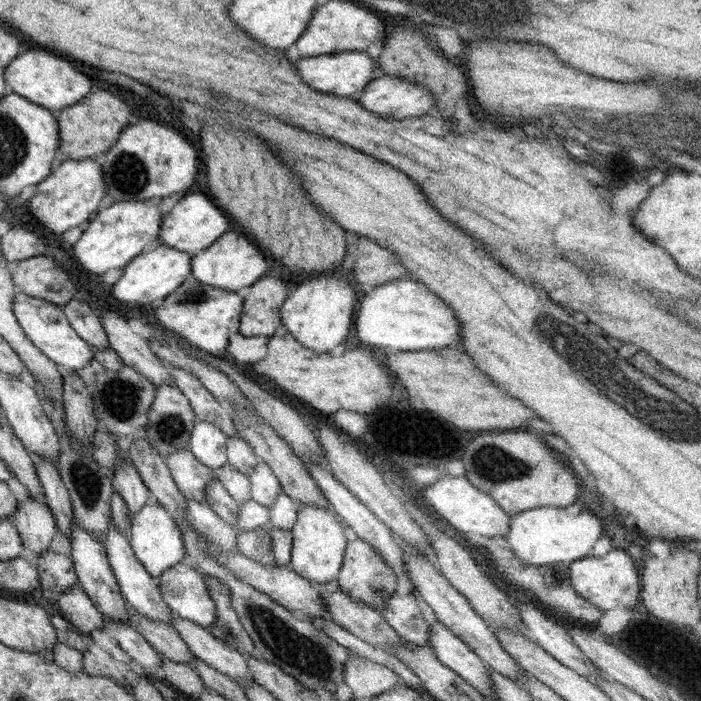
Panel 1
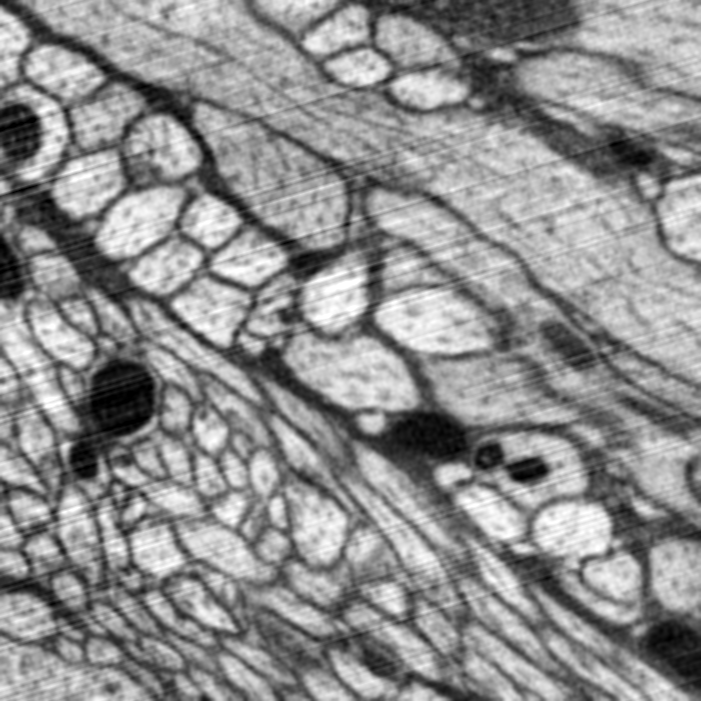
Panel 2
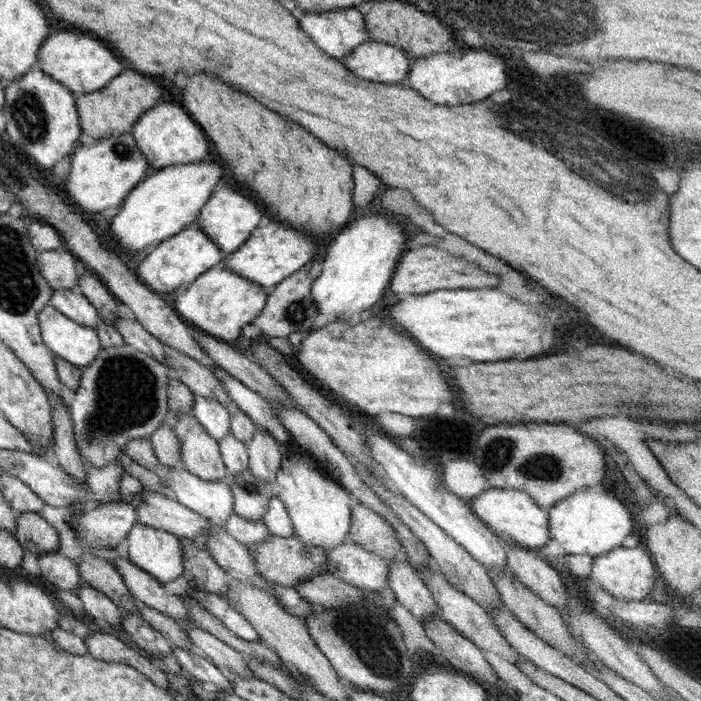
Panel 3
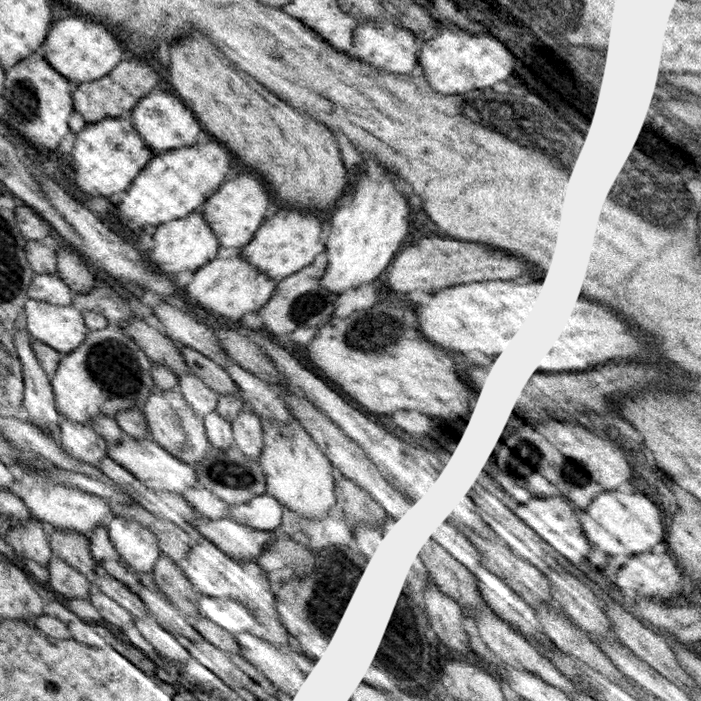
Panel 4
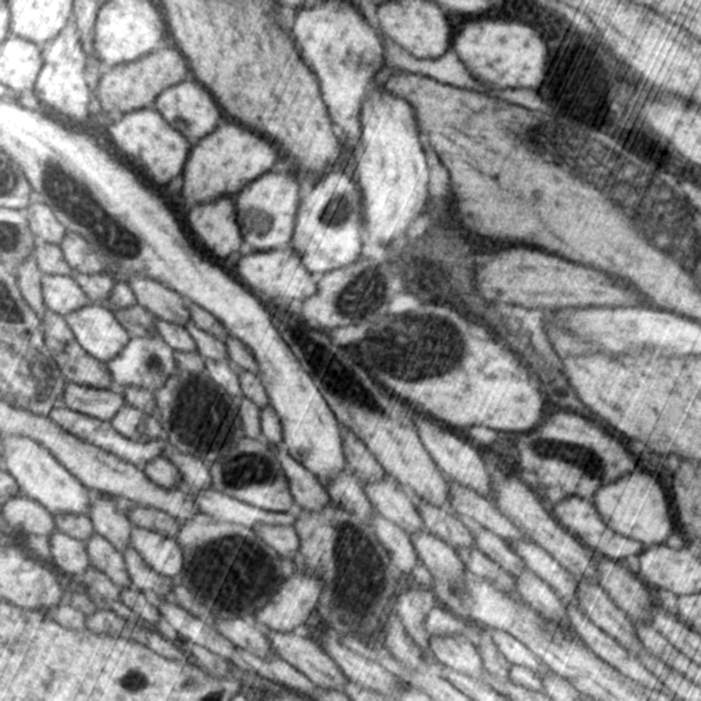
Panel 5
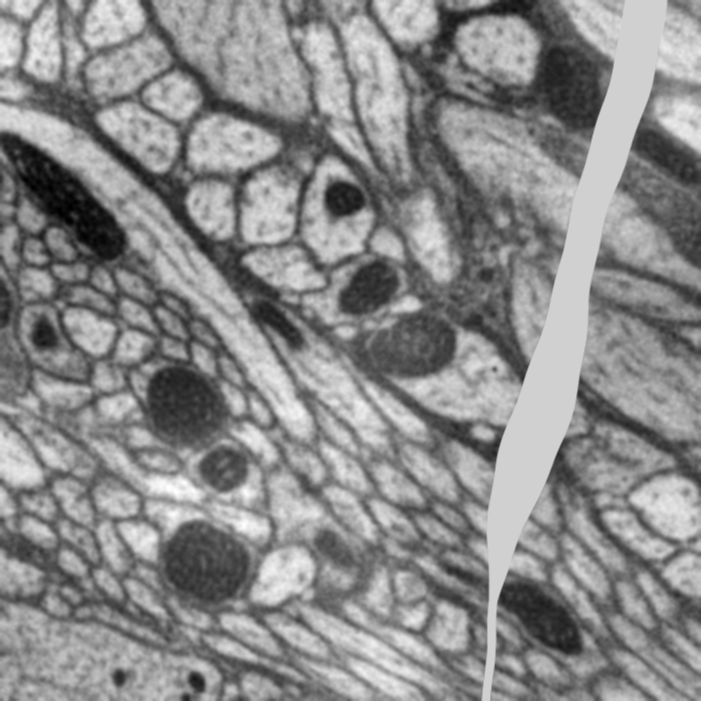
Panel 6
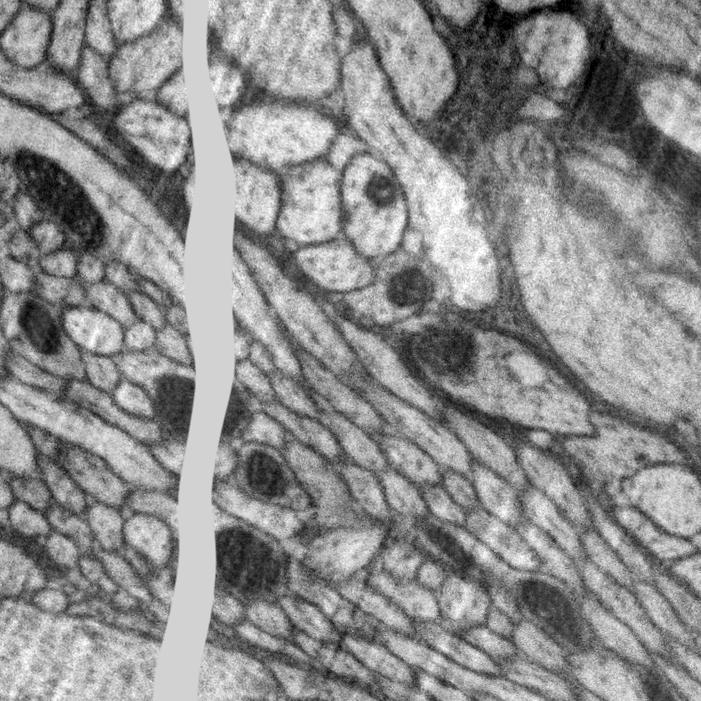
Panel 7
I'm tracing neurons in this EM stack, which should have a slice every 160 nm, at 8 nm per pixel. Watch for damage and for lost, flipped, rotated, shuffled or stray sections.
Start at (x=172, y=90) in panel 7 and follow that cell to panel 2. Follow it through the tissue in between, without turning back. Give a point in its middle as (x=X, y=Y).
(x=158, y=148)

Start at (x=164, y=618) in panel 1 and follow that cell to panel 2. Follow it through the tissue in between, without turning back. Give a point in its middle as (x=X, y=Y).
(x=117, y=555)

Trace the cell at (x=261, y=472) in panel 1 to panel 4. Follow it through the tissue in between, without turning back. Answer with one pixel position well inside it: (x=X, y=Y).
(x=248, y=437)

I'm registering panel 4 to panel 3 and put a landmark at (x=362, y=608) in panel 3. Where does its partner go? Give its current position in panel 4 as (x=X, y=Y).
(x=343, y=599)

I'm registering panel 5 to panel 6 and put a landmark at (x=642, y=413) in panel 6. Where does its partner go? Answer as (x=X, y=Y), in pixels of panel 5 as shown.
(x=614, y=407)

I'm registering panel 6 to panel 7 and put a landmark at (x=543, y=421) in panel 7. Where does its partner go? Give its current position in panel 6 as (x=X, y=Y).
(x=503, y=416)

